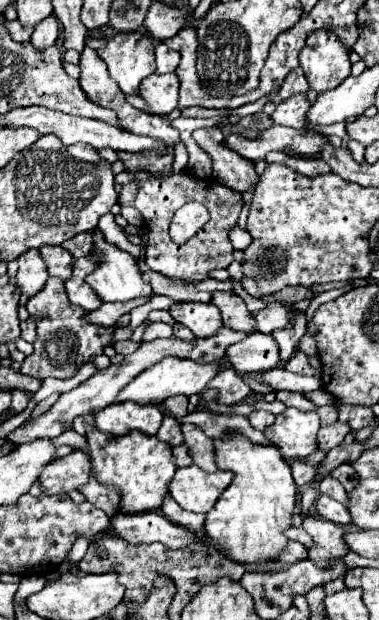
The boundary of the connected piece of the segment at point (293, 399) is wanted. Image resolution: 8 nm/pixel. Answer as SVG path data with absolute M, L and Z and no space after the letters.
M278 391L278 393L276 393L276 399L282 401L286 407L296 407L296 409L300 409L300 411L316 411L316 405L314 405L310 399L306 399L304 395L300 395L300 393Z

